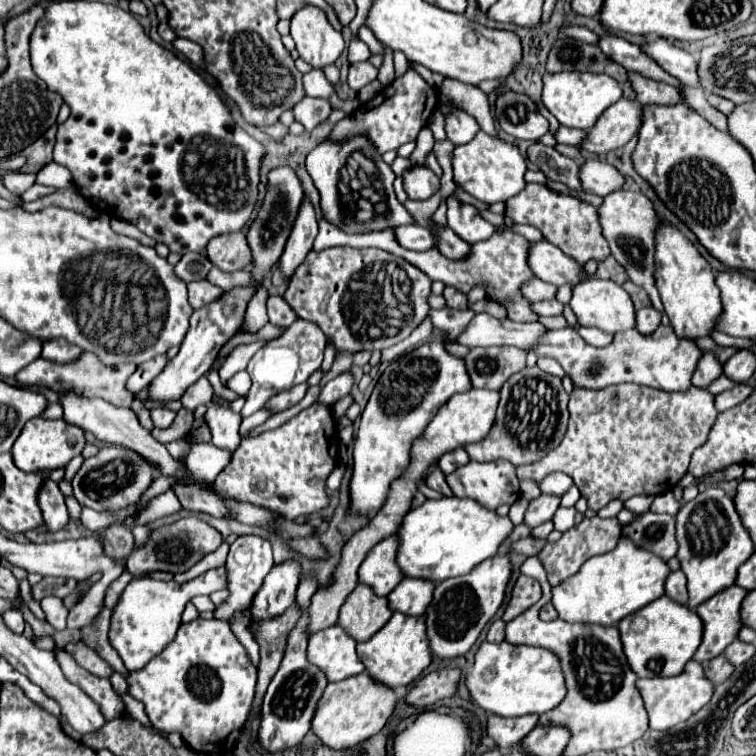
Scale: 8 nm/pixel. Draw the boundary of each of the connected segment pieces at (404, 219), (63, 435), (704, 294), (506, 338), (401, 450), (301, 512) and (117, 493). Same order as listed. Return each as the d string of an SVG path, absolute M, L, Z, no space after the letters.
M357 136L345 144L327 140L321 142L307 156L307 172L319 190L323 218L347 234L381 232L401 224L415 224L413 216L395 198L395 174L391 166L381 160L381 154L371 148L363 136Z
M41 416L37 418L31 418L19 438L15 440L15 446L11 450L13 454L13 462L19 470L25 470L25 472L51 472L55 468L65 468L65 464L79 456L85 448L85 434L83 430L63 422L63 420L45 420Z
M659 222L655 230L655 286L661 294L665 314L671 320L675 334L693 340L709 336L715 328L715 318L721 314L719 288L715 286L715 274L709 262L689 242L689 238L671 222Z
M479 314L473 316L473 320L467 324L465 332L457 336L457 344L463 344L467 348L475 346L517 346L525 348L543 334L543 328L539 322L523 324L523 322L501 322L493 316Z
M433 338L431 342L421 344L419 348L407 352L405 356L391 362L385 372L381 374L379 382L373 388L373 394L361 414L359 428L355 432L353 440L353 476L349 482L349 512L359 516L371 516L383 508L383 502L387 500L391 482L397 480L411 462L411 446L417 438L421 438L427 424L433 420L437 410L457 392L467 392L471 388L471 382L467 378L467 370L463 366L463 358L451 356L443 348L441 338Z
M315 402L283 426L243 440L231 462L217 476L215 486L219 486L223 494L231 494L231 498L243 498L247 502L259 502L259 506L279 510L279 514L289 520L323 510L329 504L325 478L335 468L333 454L329 452L329 448L335 452L335 442L329 446L329 438L335 440L331 408L317 406Z
M105 446L99 450L97 456L87 458L73 476L73 496L81 506L93 508L97 512L121 510L141 498L155 474L157 470L149 462L143 462L139 454L131 454L131 450L123 450L121 446Z

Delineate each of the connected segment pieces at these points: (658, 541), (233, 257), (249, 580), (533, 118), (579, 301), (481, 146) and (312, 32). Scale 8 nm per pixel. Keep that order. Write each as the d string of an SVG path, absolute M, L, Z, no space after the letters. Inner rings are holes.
M645 512L639 520L623 530L629 534L637 546L651 550L665 560L677 554L677 540L675 540L675 518L669 514L653 514Z
M243 232L215 236L209 240L205 250L207 258L223 272L243 270L251 264L251 252L247 252L247 242Z
M239 536L231 546L229 546L229 554L227 554L227 562L225 562L225 570L227 570L227 590L231 592L229 598L219 604L215 608L215 618L217 620L231 620L235 612L243 612L245 608L251 606L253 596L257 594L257 590L263 584L263 578L269 574L269 570L273 568L273 554L271 554L271 546L267 540L259 538L259 536Z
M501 92L495 100L495 118L503 132L517 140L535 142L549 130L549 122L537 112L535 102L519 92Z
M587 278L579 284L575 284L569 306L571 306L579 326L593 326L593 328L599 328L609 334L617 334L617 332L635 328L635 310L631 306L631 298L621 286L617 286L611 280Z
M479 132L469 144L455 146L451 164L455 184L485 204L507 202L511 196L519 194L519 190L523 190L525 186L523 174L527 170L527 164L525 158L519 154L519 148L505 140L493 138L485 132Z
M303 6L291 18L291 38L299 56L313 68L333 64L345 44L341 32L335 32L325 12L317 6Z

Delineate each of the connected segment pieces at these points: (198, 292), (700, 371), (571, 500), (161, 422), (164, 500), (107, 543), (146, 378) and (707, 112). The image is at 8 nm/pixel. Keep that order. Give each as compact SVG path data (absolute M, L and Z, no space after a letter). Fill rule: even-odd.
M207 280L191 282L191 284L187 284L187 290L189 290L189 304L195 310L209 304L209 302L213 302L215 298L219 298L223 294L223 290L219 290L217 286L213 286Z
M703 352L703 356L701 356L699 364L697 364L697 370L695 370L691 382L693 382L693 386L705 388L715 378L719 378L719 374L721 374L721 364L719 364L717 356L713 352Z
M575 484L562 496L560 505L568 508L575 506L576 502L581 497L580 491Z
M153 408L151 410L151 420L157 428L169 428L175 420L175 412L169 408Z
M167 490L165 494L161 494L155 500L151 500L147 510L143 510L139 514L139 518L136 518L135 526L144 525L149 521L163 518L173 514L173 512L177 512L177 510L179 510L179 500L177 500L177 496L171 490Z
M111 524L105 532L103 532L103 548L105 548L105 554L109 558L113 558L115 562L123 562L127 560L127 556L131 554L133 550L133 534L131 530L123 528L121 524Z
M159 354L155 358L151 358L151 362L143 362L139 364L139 368L135 370L135 374L131 374L129 382L127 382L127 390L131 390L133 394L137 394L143 386L151 384L153 378L167 366L167 354Z
M685 86L685 96L687 96L687 104L695 110L695 112L699 112L705 120L709 120L715 128L719 128L719 130L727 130L727 116L723 116L723 114L719 114L709 102L707 102L707 98L705 98L705 94L703 94L703 90L699 90L699 86L695 86L695 88L691 88L691 86Z

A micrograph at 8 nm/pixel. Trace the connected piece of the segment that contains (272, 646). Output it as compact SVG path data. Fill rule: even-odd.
M293 604L283 616L271 620L271 622L259 622L255 626L255 640L261 646L261 664L259 664L259 680L257 680L257 696L253 702L253 710L249 714L249 720L255 716L255 706L263 702L265 690L271 682L271 676L279 668L279 662L283 658L287 634L293 630L295 622L299 620L301 610Z

